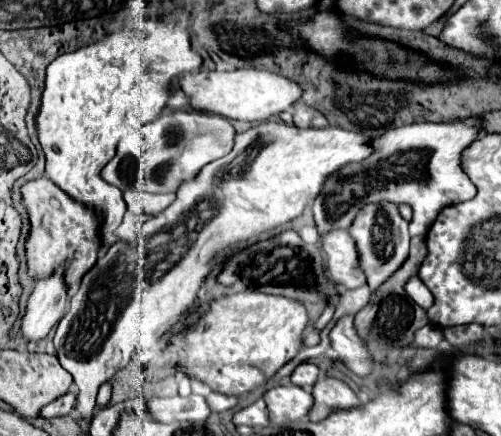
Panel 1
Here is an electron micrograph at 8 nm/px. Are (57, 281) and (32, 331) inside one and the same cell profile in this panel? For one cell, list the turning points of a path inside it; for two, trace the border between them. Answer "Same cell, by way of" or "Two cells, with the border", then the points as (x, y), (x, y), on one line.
Same cell, by way of (43, 306)

